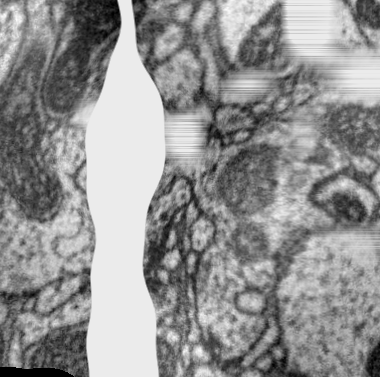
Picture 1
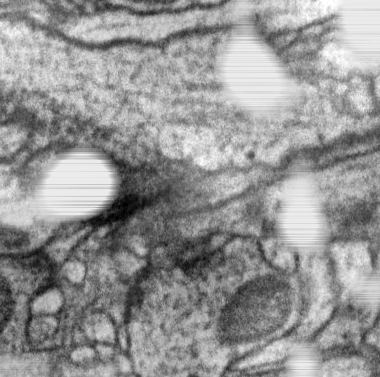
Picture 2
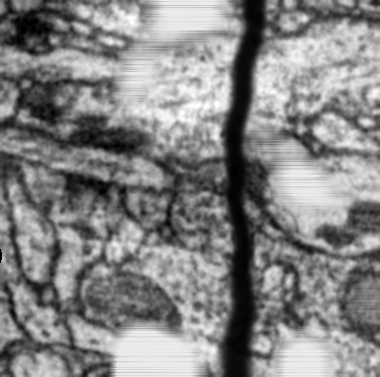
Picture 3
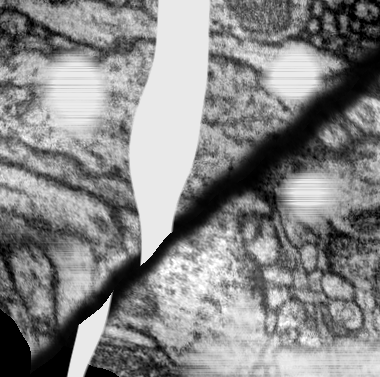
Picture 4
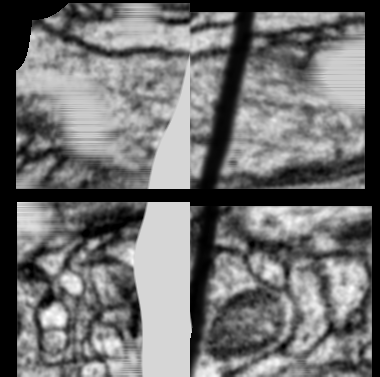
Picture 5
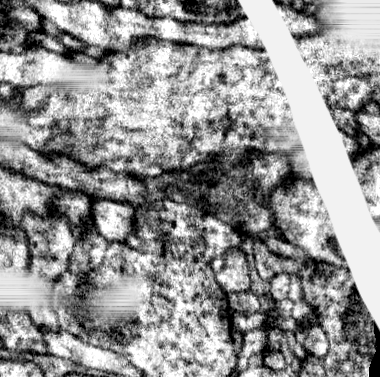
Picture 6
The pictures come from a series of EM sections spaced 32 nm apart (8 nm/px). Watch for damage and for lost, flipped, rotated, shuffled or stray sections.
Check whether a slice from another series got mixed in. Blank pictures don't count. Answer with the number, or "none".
1

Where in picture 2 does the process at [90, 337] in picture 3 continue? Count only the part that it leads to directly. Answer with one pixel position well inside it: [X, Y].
[279, 349]

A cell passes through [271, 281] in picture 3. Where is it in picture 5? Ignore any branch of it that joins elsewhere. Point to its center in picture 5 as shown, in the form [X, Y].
[70, 283]

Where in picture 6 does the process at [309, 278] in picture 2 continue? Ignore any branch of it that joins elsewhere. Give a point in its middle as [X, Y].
[51, 242]

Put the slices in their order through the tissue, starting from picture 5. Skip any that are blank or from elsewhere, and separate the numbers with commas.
5, 2, 4, 6, 3

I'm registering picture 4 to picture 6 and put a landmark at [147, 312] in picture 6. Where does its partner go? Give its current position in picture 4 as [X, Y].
[158, 280]

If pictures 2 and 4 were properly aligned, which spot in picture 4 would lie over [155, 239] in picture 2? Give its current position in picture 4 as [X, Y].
[231, 217]

